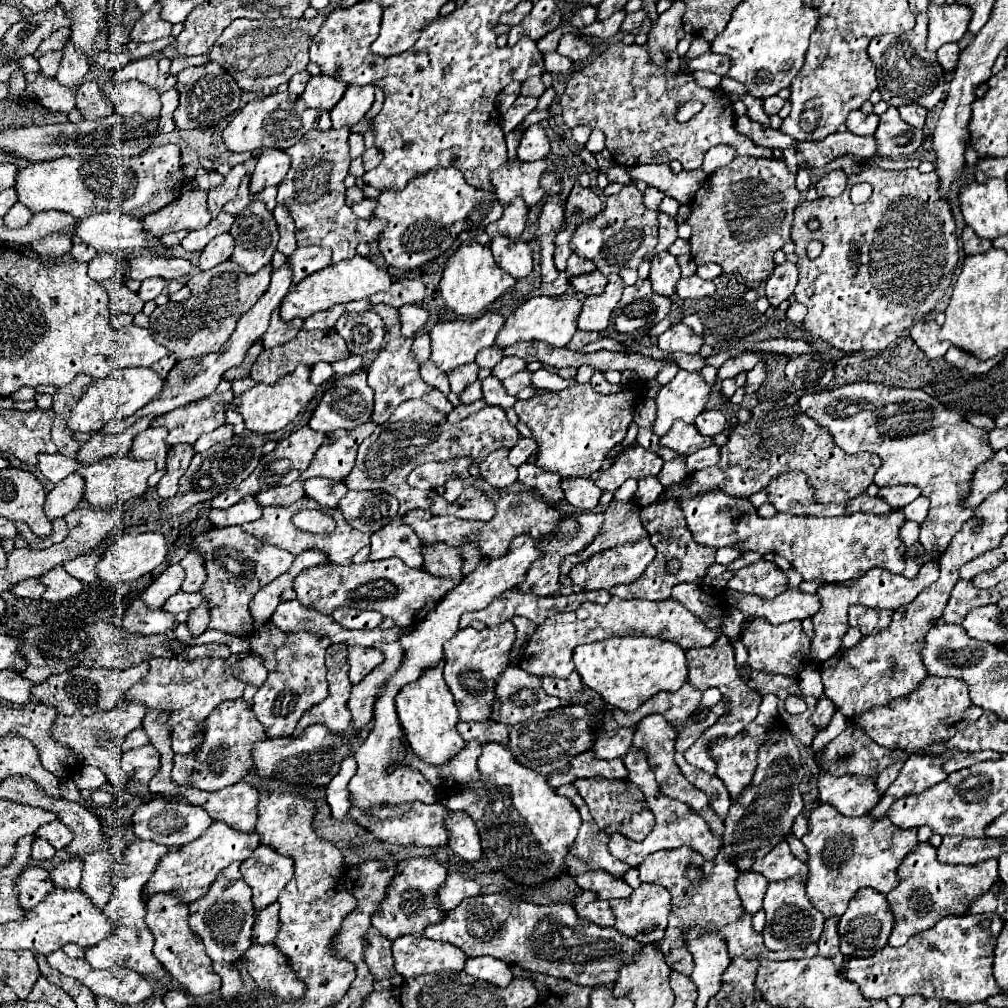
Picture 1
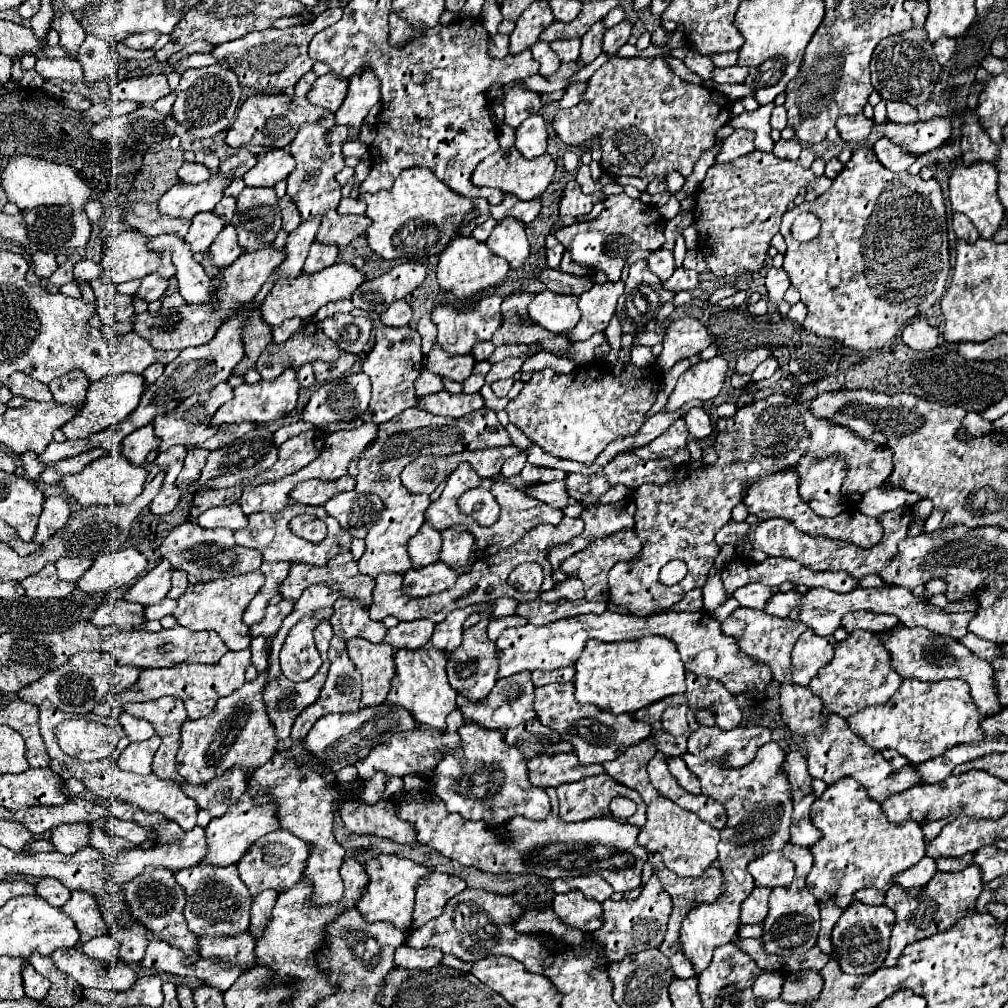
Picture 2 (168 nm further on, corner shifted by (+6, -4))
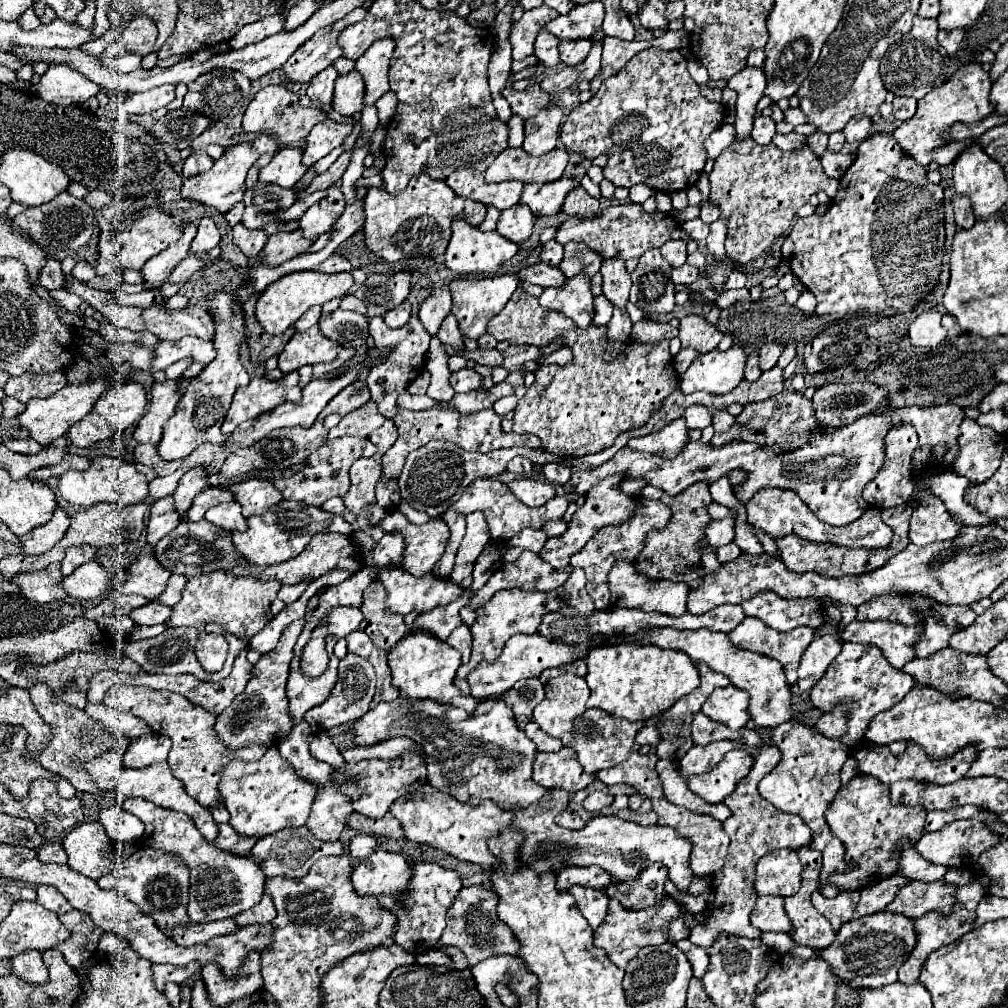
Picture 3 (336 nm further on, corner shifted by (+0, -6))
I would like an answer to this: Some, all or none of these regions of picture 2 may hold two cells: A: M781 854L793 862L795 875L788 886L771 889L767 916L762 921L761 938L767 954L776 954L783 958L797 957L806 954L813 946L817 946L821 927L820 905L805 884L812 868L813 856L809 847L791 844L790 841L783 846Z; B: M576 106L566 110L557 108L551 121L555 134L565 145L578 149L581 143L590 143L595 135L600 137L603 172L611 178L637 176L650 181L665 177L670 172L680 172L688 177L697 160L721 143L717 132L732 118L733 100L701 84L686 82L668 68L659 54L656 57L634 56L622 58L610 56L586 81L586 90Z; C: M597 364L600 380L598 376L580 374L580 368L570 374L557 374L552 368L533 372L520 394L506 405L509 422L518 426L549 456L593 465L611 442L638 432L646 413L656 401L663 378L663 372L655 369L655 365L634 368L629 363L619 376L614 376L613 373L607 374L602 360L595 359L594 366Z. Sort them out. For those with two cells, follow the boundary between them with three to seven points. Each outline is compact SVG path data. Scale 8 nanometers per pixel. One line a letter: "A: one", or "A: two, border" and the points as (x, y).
A: one
B: one
C: one

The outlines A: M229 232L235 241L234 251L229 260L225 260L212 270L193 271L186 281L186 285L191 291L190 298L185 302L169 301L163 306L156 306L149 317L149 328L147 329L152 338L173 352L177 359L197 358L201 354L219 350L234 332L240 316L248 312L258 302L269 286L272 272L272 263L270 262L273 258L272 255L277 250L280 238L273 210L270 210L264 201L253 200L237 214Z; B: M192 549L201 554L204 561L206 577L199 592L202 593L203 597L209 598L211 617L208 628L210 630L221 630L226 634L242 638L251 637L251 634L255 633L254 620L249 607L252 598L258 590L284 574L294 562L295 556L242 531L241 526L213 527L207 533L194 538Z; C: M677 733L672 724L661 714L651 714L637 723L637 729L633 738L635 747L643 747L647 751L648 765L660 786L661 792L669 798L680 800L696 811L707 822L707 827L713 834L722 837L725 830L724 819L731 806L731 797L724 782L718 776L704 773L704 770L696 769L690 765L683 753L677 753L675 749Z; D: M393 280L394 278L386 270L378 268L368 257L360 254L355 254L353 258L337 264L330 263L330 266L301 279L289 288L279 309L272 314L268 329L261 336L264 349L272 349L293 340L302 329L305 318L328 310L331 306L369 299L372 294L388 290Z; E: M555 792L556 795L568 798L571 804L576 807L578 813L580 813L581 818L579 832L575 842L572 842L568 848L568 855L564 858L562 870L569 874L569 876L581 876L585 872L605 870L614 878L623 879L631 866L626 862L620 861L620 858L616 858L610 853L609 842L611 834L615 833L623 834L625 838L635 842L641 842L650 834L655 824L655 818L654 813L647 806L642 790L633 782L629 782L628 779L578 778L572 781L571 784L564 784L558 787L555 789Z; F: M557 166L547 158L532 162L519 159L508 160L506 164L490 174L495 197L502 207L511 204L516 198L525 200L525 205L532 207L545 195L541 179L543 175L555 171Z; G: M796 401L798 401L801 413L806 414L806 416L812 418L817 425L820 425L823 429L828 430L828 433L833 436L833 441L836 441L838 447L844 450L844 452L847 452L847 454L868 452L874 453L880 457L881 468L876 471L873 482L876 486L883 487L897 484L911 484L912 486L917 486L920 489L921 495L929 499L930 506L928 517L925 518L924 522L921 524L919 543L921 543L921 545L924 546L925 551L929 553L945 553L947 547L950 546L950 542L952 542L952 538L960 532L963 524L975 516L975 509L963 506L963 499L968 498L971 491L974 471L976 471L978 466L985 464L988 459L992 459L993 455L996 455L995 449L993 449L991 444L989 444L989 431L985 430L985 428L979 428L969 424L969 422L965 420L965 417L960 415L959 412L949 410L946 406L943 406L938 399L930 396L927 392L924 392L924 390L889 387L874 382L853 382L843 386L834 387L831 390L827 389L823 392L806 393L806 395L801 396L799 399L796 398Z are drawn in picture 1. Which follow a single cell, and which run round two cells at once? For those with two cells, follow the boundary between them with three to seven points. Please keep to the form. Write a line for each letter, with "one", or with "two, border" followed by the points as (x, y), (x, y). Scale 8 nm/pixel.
A: two, border (229, 260), (234, 261), (248, 273), (253, 273), (269, 263)
B: one
C: two, border (676, 752), (674, 761), (682, 775), (706, 796), (710, 807), (723, 819)
D: two, border (279, 309), (278, 314), (285, 321), (296, 317), (299, 317), (302, 321)
E: two, border (571, 783), (586, 804), (593, 821), (610, 834)
F: one
G: one

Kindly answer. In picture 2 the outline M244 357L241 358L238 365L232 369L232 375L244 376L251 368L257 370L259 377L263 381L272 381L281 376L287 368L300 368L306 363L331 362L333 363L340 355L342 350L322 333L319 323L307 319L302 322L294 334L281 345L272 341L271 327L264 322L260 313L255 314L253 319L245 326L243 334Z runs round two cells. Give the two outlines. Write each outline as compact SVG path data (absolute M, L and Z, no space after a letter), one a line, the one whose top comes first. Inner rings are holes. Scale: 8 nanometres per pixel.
M260 313L255 314L248 325L245 326L243 334L244 357L232 369L232 375L244 376L245 372L255 368L256 361L270 342L272 342L270 325L264 322Z
M307 319L302 322L302 325L294 331L294 334L286 342L281 345L273 341L267 344L266 349L262 351L262 355L256 361L255 370L263 381L272 381L281 376L287 368L297 369L306 363L316 363L318 361L333 363L337 358L340 358L341 354L343 354L342 350L337 344L322 333L319 323Z

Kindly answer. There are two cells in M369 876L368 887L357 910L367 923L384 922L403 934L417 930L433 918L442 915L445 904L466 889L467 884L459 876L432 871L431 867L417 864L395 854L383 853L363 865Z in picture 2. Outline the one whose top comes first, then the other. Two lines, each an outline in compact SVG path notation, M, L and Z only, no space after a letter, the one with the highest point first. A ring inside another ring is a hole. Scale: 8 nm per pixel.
M388 853L367 860L363 866L368 873L369 882L361 901L357 904L361 918L367 923L389 923L403 934L413 931L417 884L422 878L429 877L433 872L431 867Z
M433 871L417 884L413 913L413 930L417 930L433 918L442 915L445 904L463 892L466 882L459 876Z

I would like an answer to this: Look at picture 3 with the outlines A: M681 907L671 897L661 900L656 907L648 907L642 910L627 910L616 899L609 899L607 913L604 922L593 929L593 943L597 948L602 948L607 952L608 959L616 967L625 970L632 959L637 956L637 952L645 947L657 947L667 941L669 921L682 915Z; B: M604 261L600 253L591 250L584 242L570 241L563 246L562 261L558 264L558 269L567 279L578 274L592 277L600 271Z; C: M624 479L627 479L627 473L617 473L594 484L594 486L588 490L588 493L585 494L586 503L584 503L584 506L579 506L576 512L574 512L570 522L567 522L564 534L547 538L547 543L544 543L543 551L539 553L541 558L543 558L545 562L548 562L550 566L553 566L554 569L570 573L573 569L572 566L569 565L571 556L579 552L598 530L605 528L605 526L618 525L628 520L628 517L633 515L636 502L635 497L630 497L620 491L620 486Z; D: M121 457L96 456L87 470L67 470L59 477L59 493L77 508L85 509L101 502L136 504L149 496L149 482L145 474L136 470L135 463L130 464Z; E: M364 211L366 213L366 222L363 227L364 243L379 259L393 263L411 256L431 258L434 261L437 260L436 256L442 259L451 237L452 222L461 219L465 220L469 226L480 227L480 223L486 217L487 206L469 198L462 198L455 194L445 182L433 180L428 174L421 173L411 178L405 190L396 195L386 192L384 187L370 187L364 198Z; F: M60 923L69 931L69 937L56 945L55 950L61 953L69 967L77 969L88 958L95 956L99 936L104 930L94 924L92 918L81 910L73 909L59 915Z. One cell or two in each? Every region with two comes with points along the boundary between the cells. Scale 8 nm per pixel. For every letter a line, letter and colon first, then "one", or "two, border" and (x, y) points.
A: one
B: one
C: one
D: one
E: one
F: one

